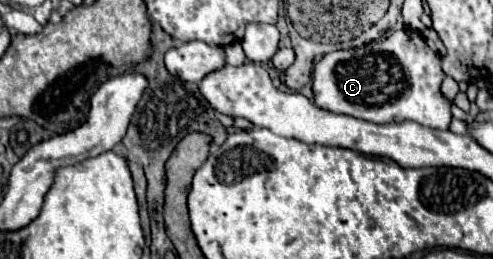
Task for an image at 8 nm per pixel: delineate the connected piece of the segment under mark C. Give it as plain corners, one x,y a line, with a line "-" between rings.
400,29
382,41
372,41
368,45
326,53
314,65
312,91
314,91
314,103
332,113
350,115
350,117
364,119
378,125
416,121
432,129
448,129
450,119
452,119
452,113
450,113
452,101
446,99
440,91
442,79
444,79
444,71
440,65
440,55
436,55
426,45
426,39
418,31

